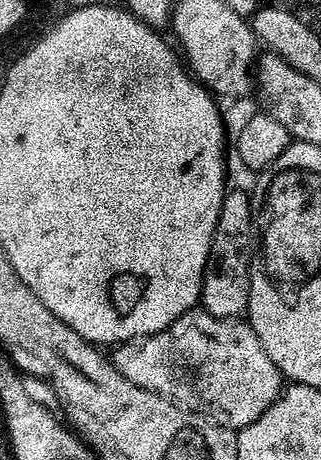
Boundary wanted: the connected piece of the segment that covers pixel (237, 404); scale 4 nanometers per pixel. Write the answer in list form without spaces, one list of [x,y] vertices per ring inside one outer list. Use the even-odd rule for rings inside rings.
[[[200,307],[189,309],[163,331],[122,341],[112,350],[111,360],[119,375],[131,379],[135,387],[167,397],[234,431],[255,423],[255,419],[275,403],[283,388],[283,374],[271,363],[271,355],[263,351],[263,343],[259,343],[259,335],[255,335],[250,325],[241,319],[216,317]]]

